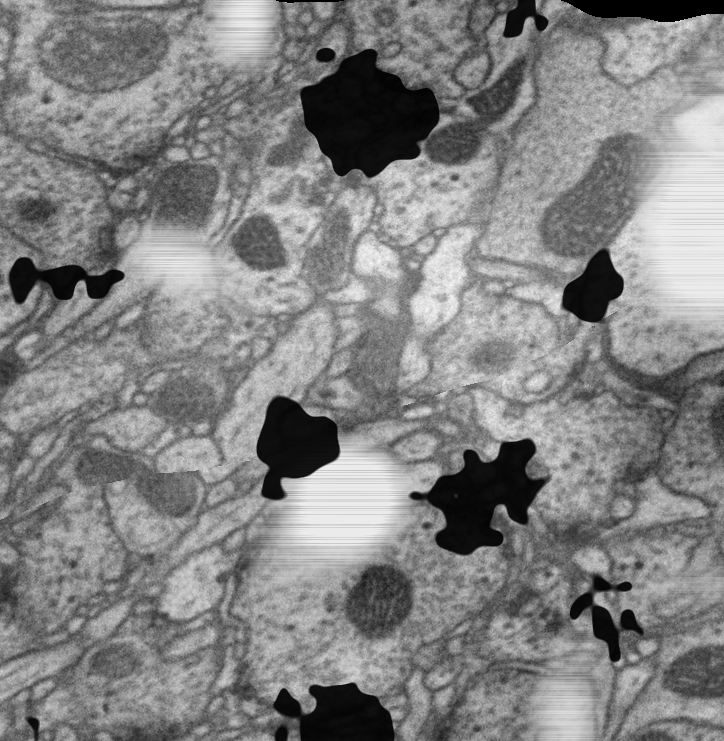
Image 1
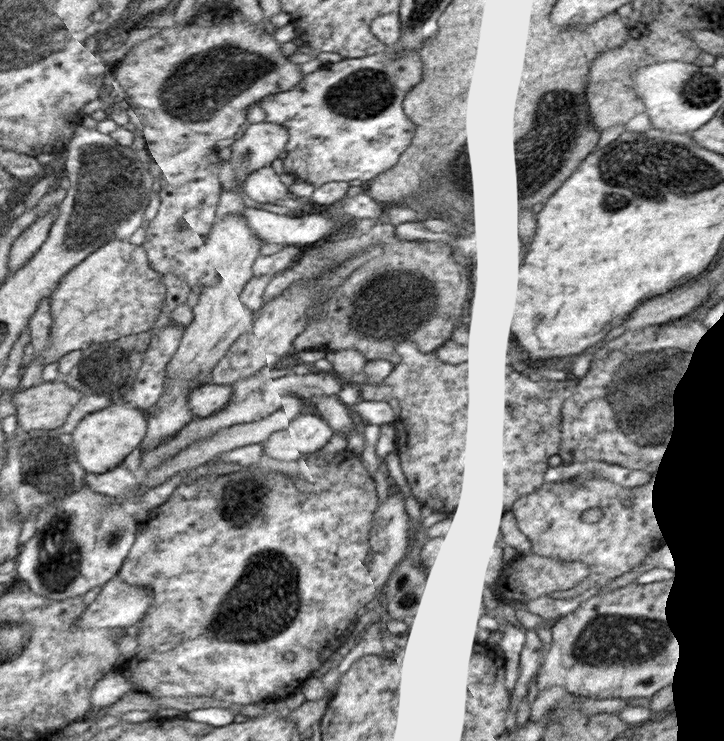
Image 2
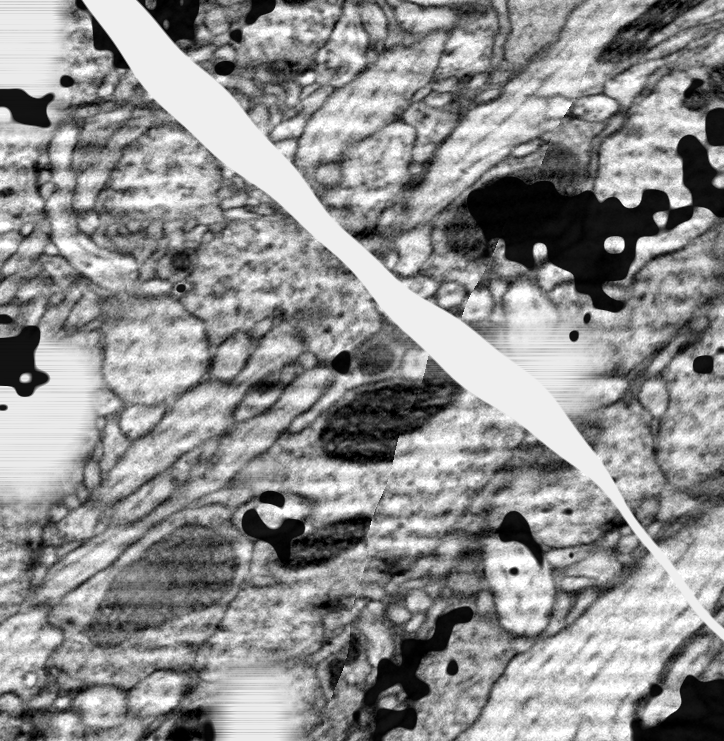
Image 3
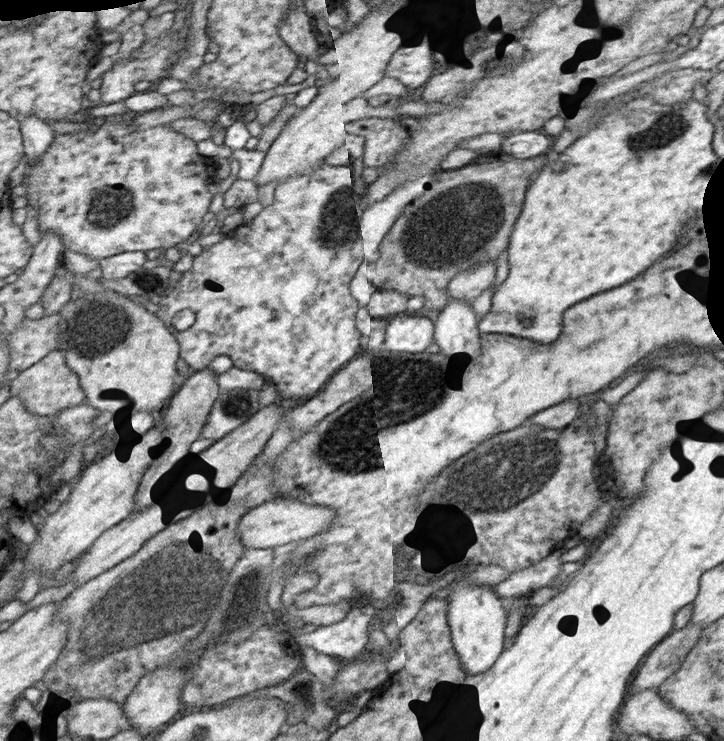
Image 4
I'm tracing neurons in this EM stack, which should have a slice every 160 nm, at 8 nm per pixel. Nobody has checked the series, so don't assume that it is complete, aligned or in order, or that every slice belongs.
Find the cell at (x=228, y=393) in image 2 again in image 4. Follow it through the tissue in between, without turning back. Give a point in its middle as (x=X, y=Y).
(x=189, y=409)

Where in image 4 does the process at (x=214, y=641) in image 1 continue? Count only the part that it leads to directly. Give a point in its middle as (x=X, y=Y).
(x=278, y=522)

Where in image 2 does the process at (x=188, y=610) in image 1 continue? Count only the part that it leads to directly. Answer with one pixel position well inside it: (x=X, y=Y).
(x=81, y=541)

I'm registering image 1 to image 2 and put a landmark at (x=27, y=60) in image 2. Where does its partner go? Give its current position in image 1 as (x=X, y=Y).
(x=118, y=85)

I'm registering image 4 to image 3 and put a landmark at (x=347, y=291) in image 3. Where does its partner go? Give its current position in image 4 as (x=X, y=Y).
(x=316, y=317)

